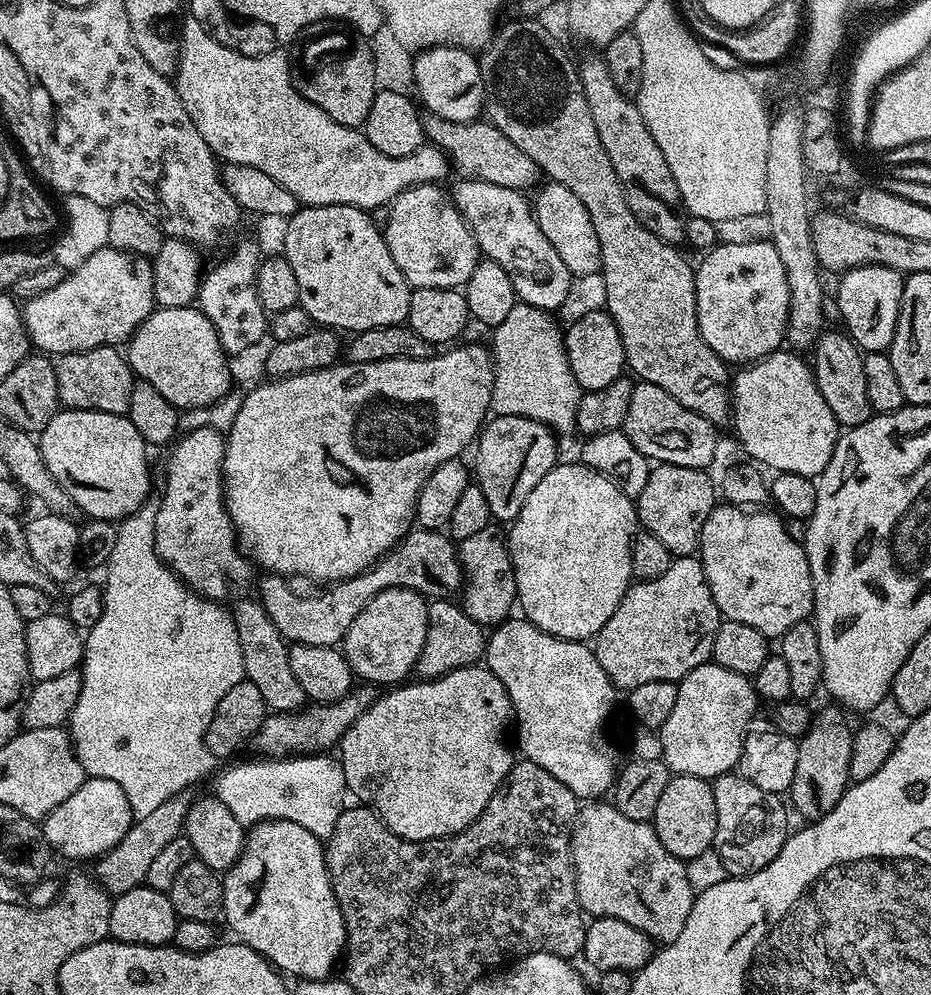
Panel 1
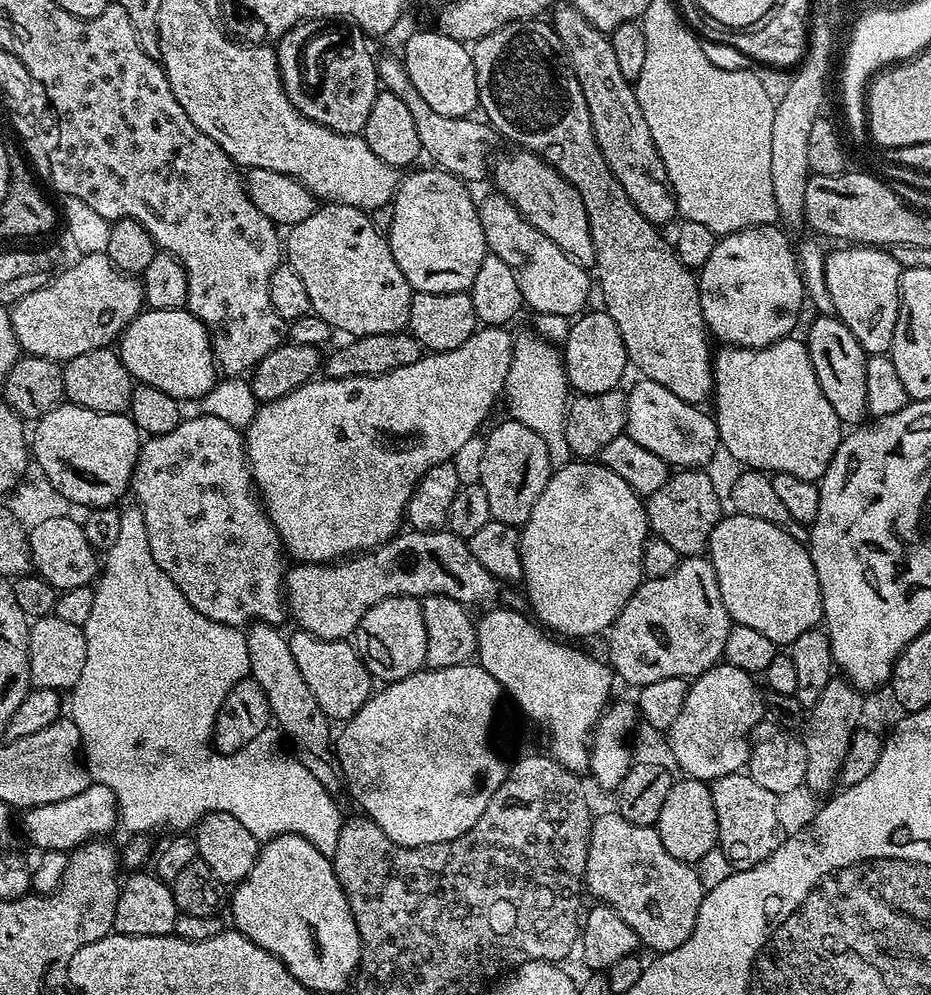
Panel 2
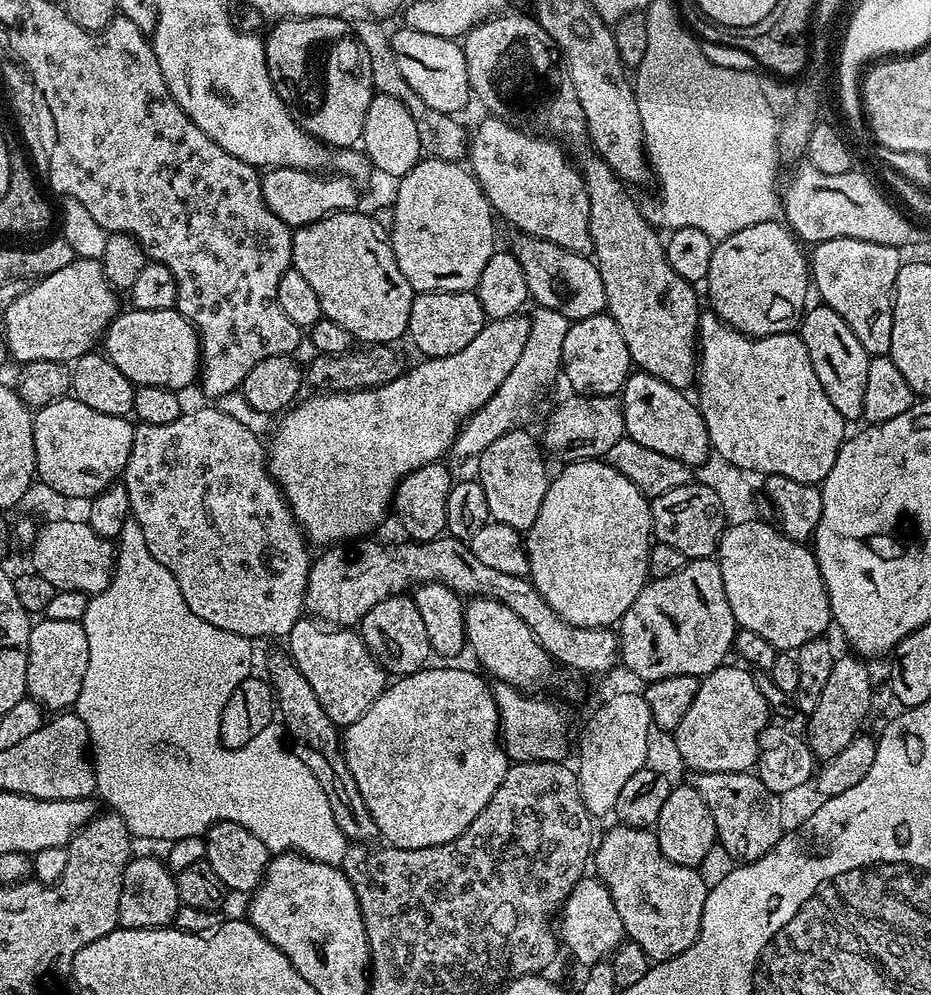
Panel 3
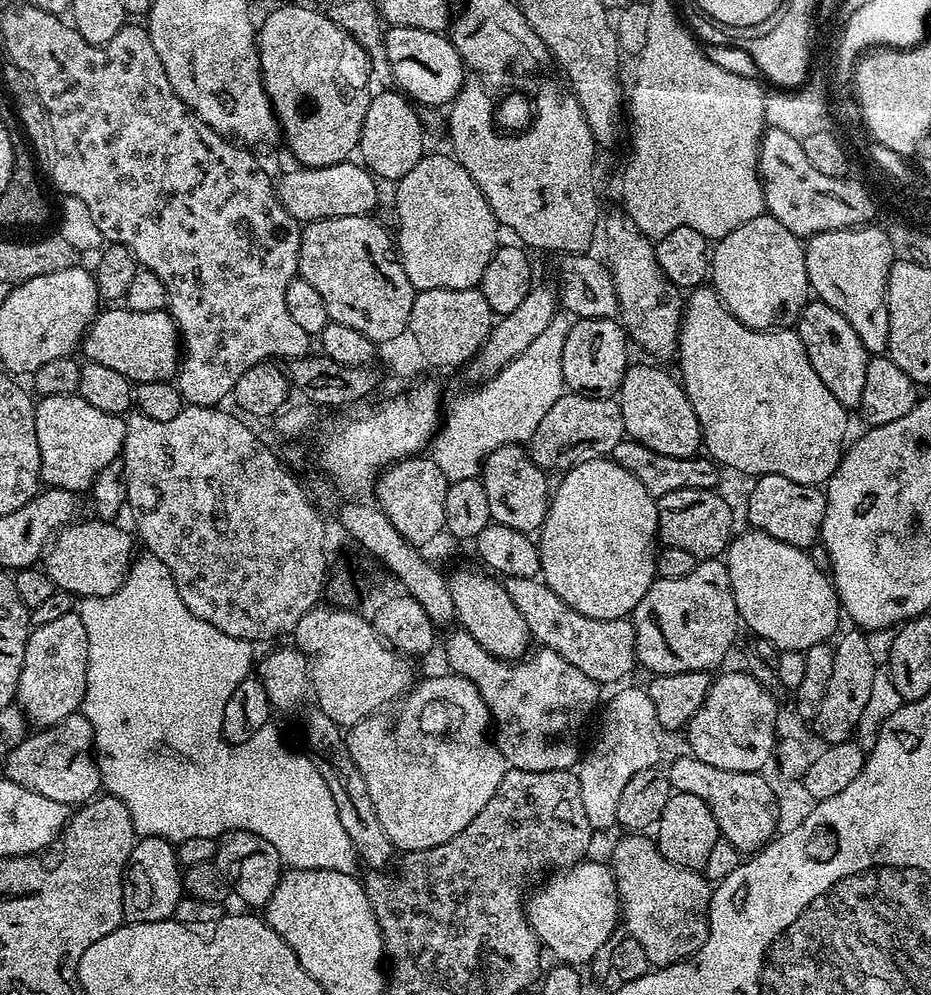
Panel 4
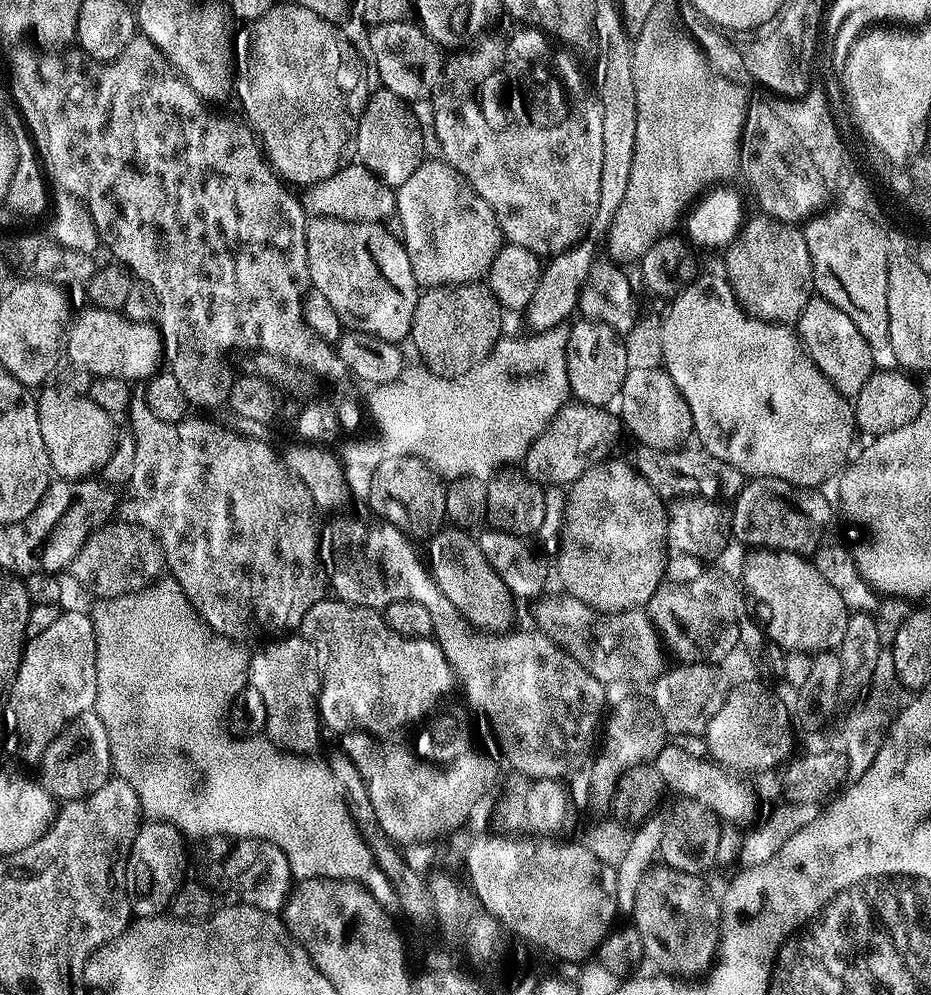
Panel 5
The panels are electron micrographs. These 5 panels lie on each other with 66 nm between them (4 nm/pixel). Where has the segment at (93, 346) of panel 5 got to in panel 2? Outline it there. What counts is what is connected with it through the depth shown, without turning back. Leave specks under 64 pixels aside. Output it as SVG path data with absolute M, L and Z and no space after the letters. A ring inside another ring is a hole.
M187 307L182 308L148 308L127 324L118 341L120 360L132 375L133 381L150 386L158 386L175 400L195 400L204 396L218 381L218 365L212 353L212 340L208 328Z

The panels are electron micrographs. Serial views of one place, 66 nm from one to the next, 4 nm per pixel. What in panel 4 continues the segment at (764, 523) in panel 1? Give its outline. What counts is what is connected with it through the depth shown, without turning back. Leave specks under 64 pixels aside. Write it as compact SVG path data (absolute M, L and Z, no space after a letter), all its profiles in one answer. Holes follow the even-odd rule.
M747 531L741 536L733 535L726 549L730 586L734 590L734 602L743 627L749 628L753 637L770 642L780 652L794 650L803 653L810 646L831 641L837 635L836 627L842 621L842 609L840 595L832 585L829 573L825 569L823 572L808 557L809 553L805 549L778 542L778 538L770 538L770 534L765 532Z

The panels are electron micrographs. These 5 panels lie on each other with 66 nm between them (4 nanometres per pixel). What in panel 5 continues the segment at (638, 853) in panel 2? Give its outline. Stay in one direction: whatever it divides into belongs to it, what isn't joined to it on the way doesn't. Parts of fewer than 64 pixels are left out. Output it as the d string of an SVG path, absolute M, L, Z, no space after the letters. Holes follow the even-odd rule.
M652 866L648 869L645 875L638 882L638 890L636 894L636 905L634 910L630 913L631 923L636 928L638 934L641 936L642 946L644 947L644 955L650 961L653 960L657 964L659 971L664 974L671 974L676 978L690 978L694 972L701 972L707 969L713 963L714 957L720 947L720 902L719 899L708 889L708 884L704 881L703 875L695 876L694 874L686 874L682 870L674 870L667 866Z

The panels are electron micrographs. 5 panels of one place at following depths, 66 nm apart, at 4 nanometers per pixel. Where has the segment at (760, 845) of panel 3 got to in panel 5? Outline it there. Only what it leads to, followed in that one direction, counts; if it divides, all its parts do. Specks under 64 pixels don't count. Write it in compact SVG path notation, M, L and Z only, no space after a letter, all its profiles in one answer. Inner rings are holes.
M667 744L659 752L654 761L656 769L662 776L665 787L681 799L702 802L719 819L726 824L743 826L756 814L758 800L753 788L743 777L732 773L729 769L721 767L714 760L689 754L678 750L675 744Z

